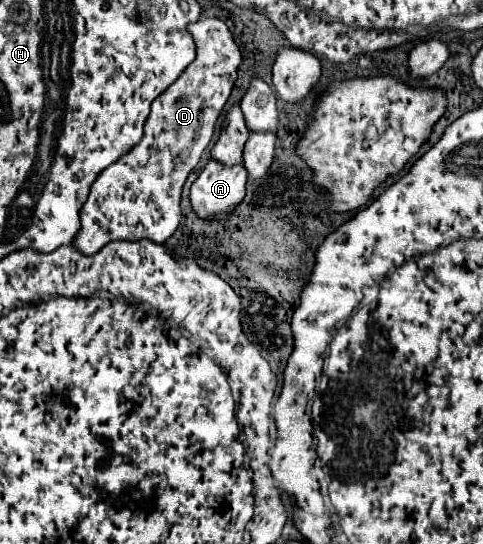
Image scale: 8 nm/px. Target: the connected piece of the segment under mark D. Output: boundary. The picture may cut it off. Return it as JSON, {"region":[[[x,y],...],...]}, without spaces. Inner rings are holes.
{"region":[[[200,17],[196,23],[190,23],[188,29],[196,43],[196,59],[184,69],[178,81],[174,81],[160,97],[154,99],[152,113],[148,115],[144,125],[142,141],[134,149],[130,149],[130,153],[124,153],[114,165],[110,165],[110,169],[104,169],[90,189],[88,201],[80,213],[82,227],[78,231],[78,237],[74,237],[72,241],[72,245],[84,255],[98,253],[110,241],[138,241],[146,237],[154,243],[166,243],[166,239],[172,237],[180,225],[182,187],[190,171],[198,165],[204,149],[212,141],[214,125],[230,97],[230,91],[236,81],[236,71],[242,63],[242,53],[232,41],[230,29],[224,21]]]}

